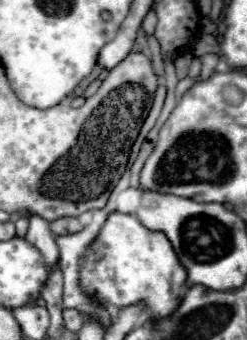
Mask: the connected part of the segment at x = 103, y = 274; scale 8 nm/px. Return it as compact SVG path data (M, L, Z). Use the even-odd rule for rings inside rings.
M111 213L107 217L81 263L81 283L87 293L105 305L115 305L119 309L145 301L147 309L153 311L153 319L167 317L177 309L185 277L187 273L181 267L169 239L159 231L145 229L133 215L123 213Z

